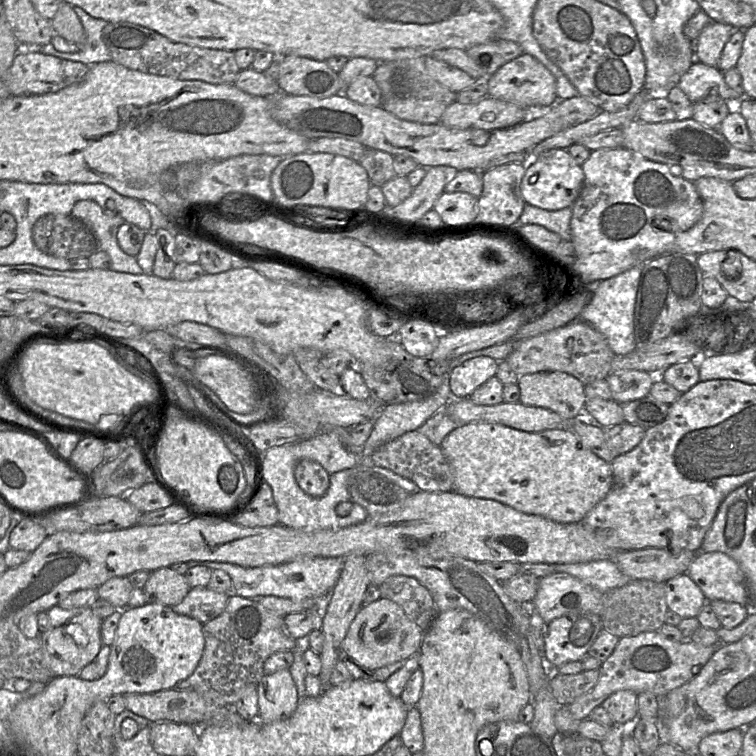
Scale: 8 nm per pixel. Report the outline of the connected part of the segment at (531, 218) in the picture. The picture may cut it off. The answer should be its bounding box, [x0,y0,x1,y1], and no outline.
[517,204,572,241]

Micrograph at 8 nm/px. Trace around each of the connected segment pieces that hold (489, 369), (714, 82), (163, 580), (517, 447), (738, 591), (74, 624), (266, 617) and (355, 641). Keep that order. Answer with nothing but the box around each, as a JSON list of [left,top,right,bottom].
[[449,356,498,399],[678,61,743,103],[143,567,190,607],[440,423,613,523],[686,552,750,606],[40,605,102,677],[172,593,298,707],[341,598,423,670]]

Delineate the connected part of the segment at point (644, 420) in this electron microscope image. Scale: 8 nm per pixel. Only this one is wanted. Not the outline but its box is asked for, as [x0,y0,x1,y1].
[622,395,670,429]

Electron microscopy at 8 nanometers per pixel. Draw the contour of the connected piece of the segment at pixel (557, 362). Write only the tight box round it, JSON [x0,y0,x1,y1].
[506,319,615,385]

